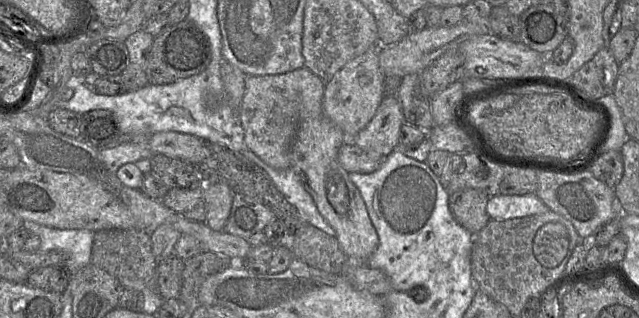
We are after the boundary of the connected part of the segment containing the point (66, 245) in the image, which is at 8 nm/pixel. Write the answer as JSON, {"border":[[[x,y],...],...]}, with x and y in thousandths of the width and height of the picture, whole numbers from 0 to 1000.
{"border":[[[38,695],[36,717],[63,748],[61,786],[88,786],[102,802],[100,840],[117,862],[144,827],[147,726],[136,720],[91,720],[49,695]]]}

